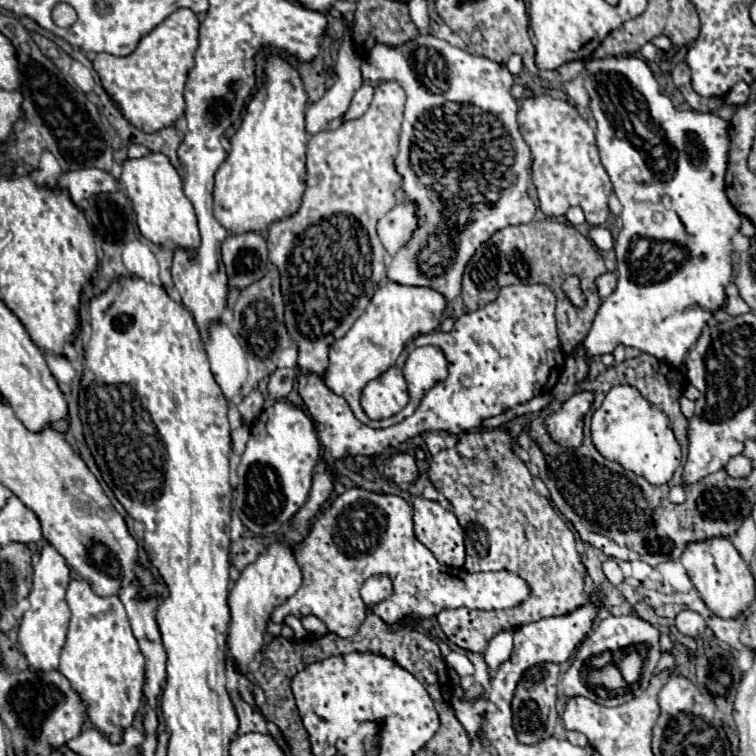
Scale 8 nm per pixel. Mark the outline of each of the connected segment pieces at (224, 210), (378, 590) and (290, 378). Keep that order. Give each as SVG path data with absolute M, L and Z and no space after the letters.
M267 55L263 85L247 103L241 127L231 137L231 151L215 173L215 217L227 231L265 231L273 221L279 221L299 209L301 195L305 191L305 153L309 141L309 133L305 131L305 109L307 93L299 71L281 55Z
M373 575L363 583L361 597L363 597L365 605L371 607L371 605L377 605L377 603L387 599L392 591L393 583L391 583L391 579L387 575Z
M278 368L269 379L269 397L273 399L285 399L285 395L291 391L296 378L295 369Z

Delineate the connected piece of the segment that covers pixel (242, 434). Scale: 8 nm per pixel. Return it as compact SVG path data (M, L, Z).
M241 425L237 431L231 433L233 437L233 453L241 455L245 451L245 443L247 443L247 437L249 437L249 429L245 425Z

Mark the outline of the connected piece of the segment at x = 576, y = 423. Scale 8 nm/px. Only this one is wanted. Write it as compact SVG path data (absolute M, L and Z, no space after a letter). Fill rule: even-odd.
M577 393L567 403L563 403L561 411L547 417L547 429L553 441L563 447L579 447L583 439L583 417L589 411L593 401L593 393Z

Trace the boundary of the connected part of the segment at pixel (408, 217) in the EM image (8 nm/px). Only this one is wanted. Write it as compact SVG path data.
M401 203L379 219L377 233L383 247L389 251L389 255L395 255L395 251L409 241L415 227L417 227L415 205Z

